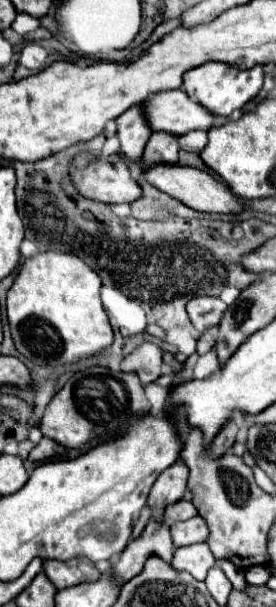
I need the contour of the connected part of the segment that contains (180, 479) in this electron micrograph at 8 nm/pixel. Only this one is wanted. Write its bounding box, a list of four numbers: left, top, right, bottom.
[148,459,190,519]

